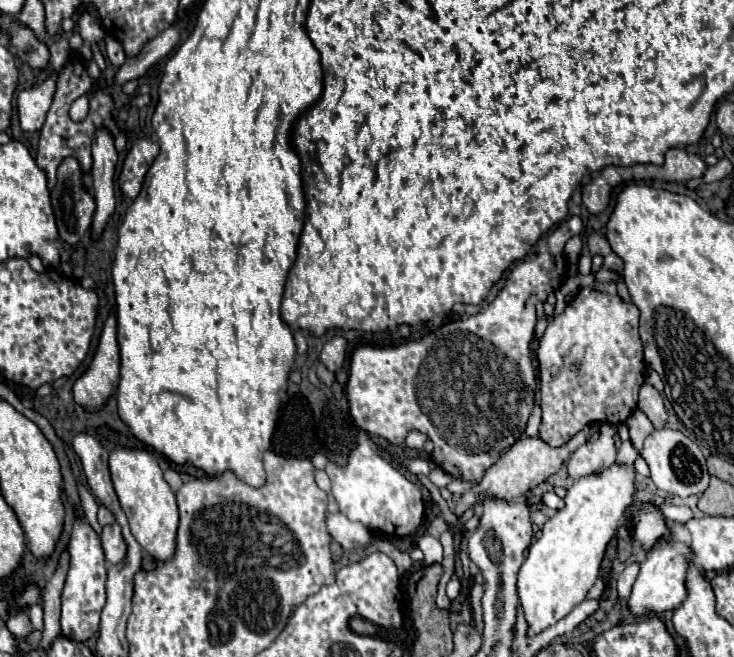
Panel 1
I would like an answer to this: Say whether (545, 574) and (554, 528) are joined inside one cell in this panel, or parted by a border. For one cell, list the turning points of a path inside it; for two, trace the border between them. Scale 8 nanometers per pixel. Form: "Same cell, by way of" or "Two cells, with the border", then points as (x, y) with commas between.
Same cell, by way of (558, 552)

